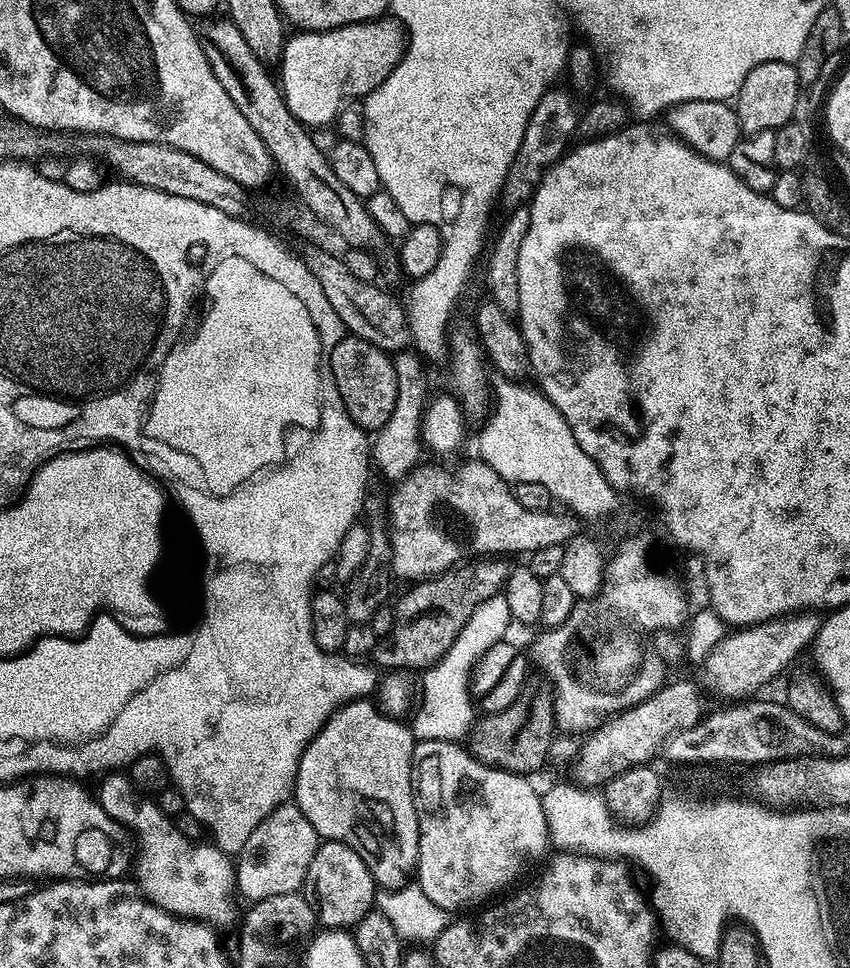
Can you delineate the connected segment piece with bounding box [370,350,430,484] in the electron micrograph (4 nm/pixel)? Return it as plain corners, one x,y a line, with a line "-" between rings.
408,350
397,353
393,357
393,364
398,383
397,401
389,421
375,433
370,446
370,456
373,465
378,466
381,474
392,482
391,484
400,484
407,479
421,461
419,460
420,450
424,448
421,422
430,391
428,392
428,378
424,370
425,363
417,353

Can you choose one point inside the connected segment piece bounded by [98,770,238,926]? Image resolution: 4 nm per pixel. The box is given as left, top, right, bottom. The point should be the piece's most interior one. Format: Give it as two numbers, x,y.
193,880

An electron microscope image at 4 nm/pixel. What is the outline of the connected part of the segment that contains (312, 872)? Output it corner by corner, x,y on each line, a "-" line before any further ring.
324,840
319,850
310,861
310,870
306,870
302,895
313,908
317,921
328,930
348,930
360,921
362,914
370,911
376,902
378,885
376,879
370,874
366,862
358,858
358,854
350,846
337,840

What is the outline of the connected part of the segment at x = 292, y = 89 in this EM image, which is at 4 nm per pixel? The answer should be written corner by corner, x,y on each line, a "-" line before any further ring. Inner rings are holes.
392,18
368,20
364,24
347,24
329,32
305,32
289,35
284,41
284,51
278,61
278,83
290,114
309,129
315,130
323,124
331,125
345,111
347,100
359,101
369,96
394,70
406,47
406,36
401,25

